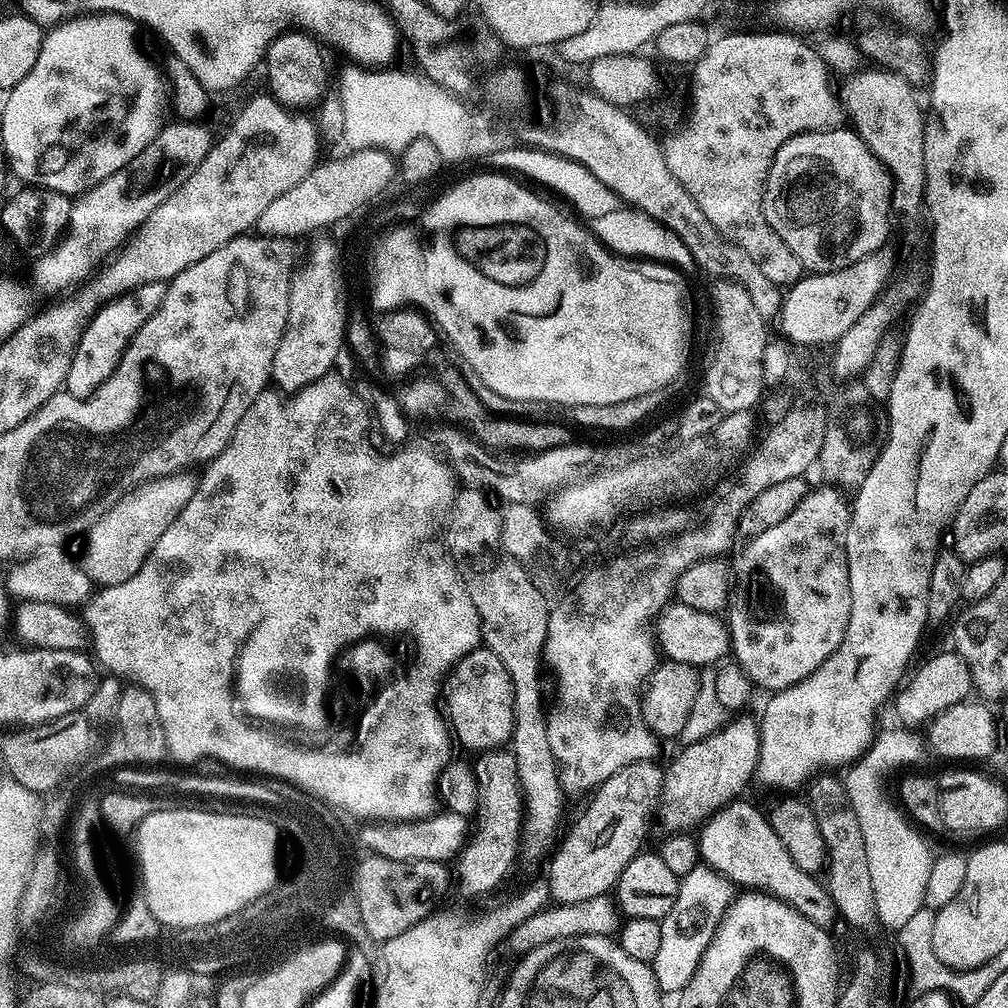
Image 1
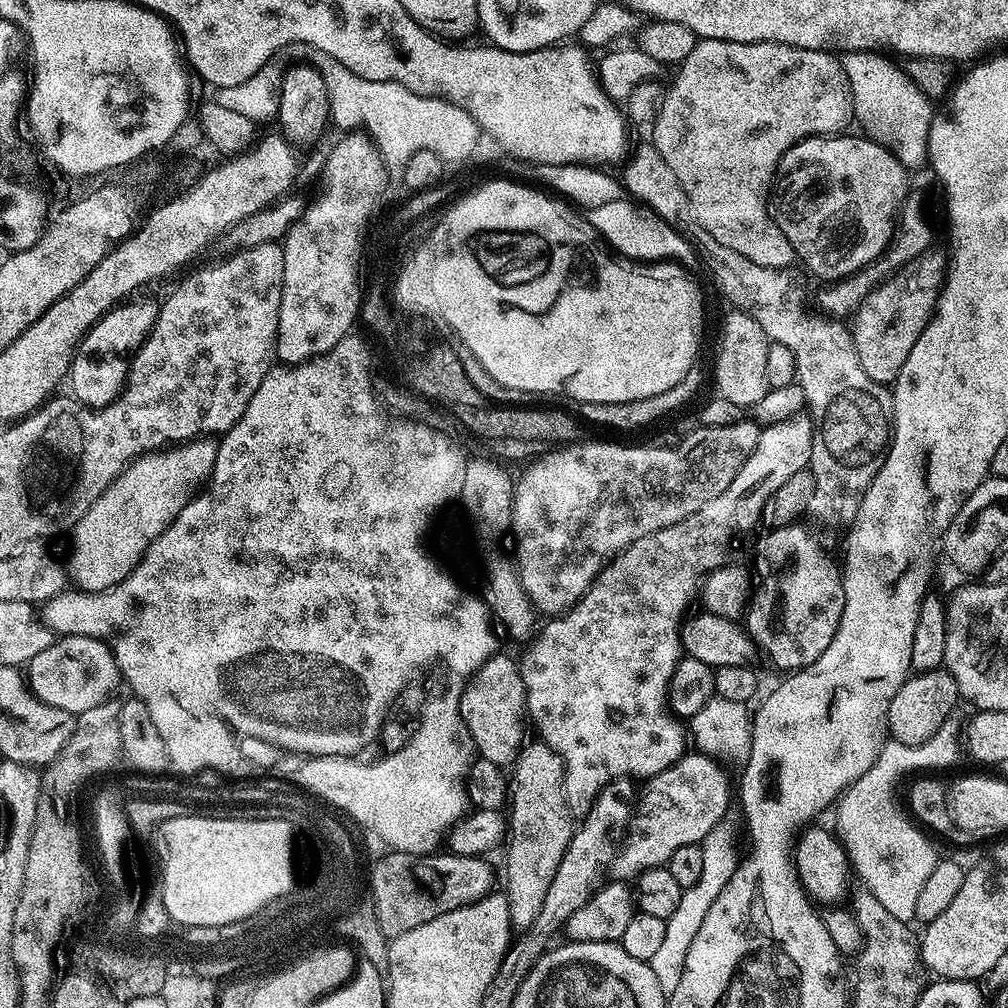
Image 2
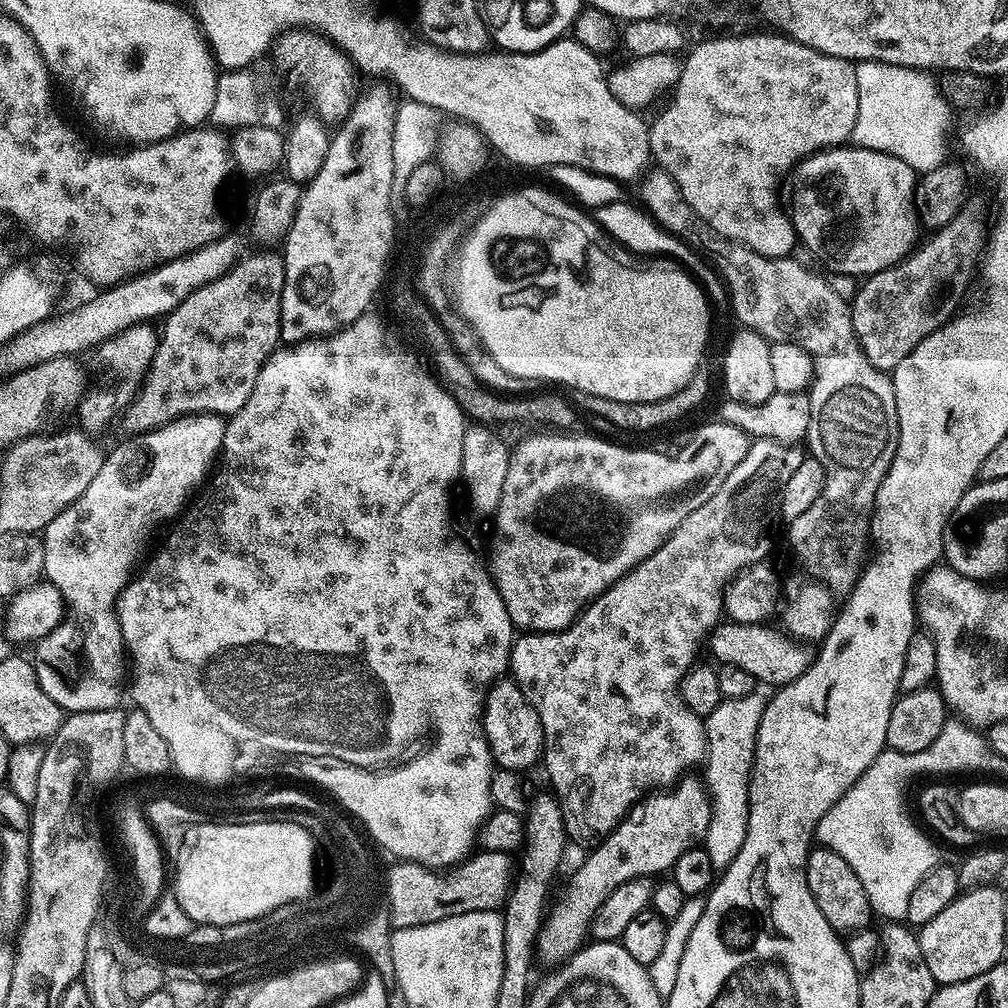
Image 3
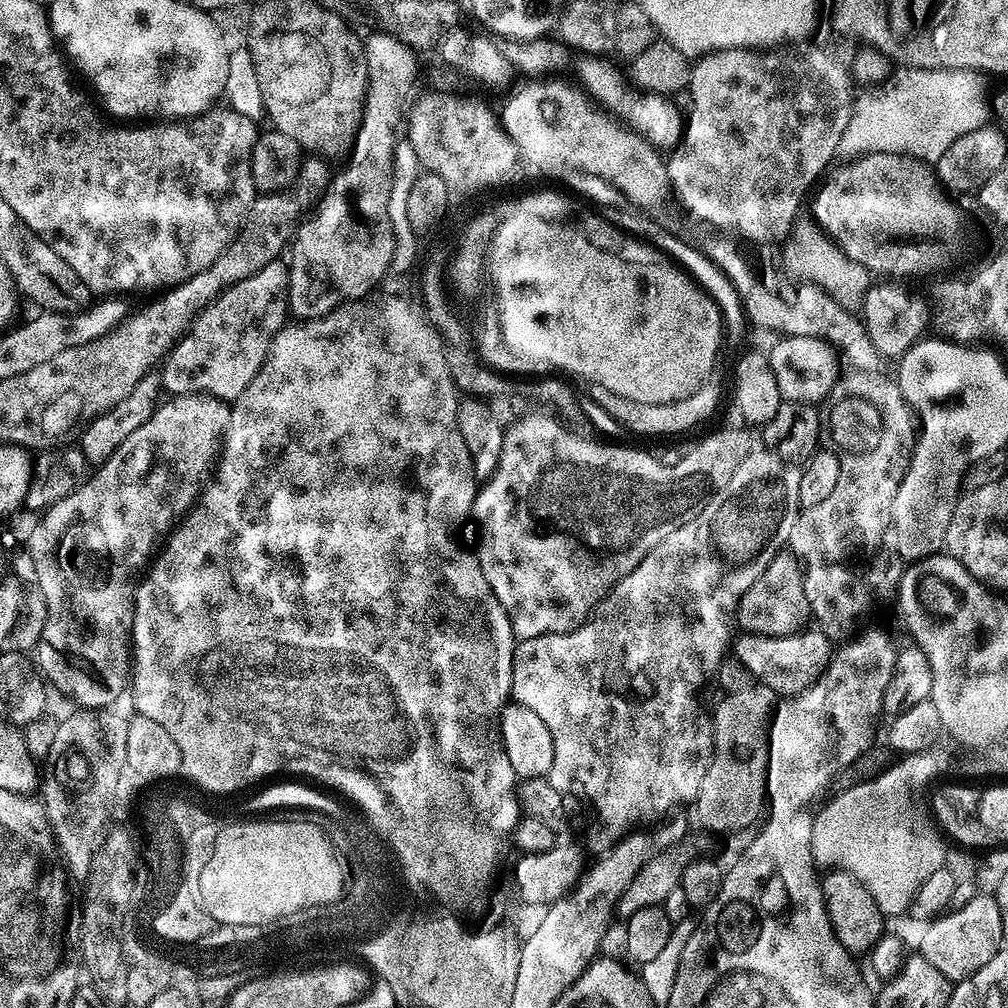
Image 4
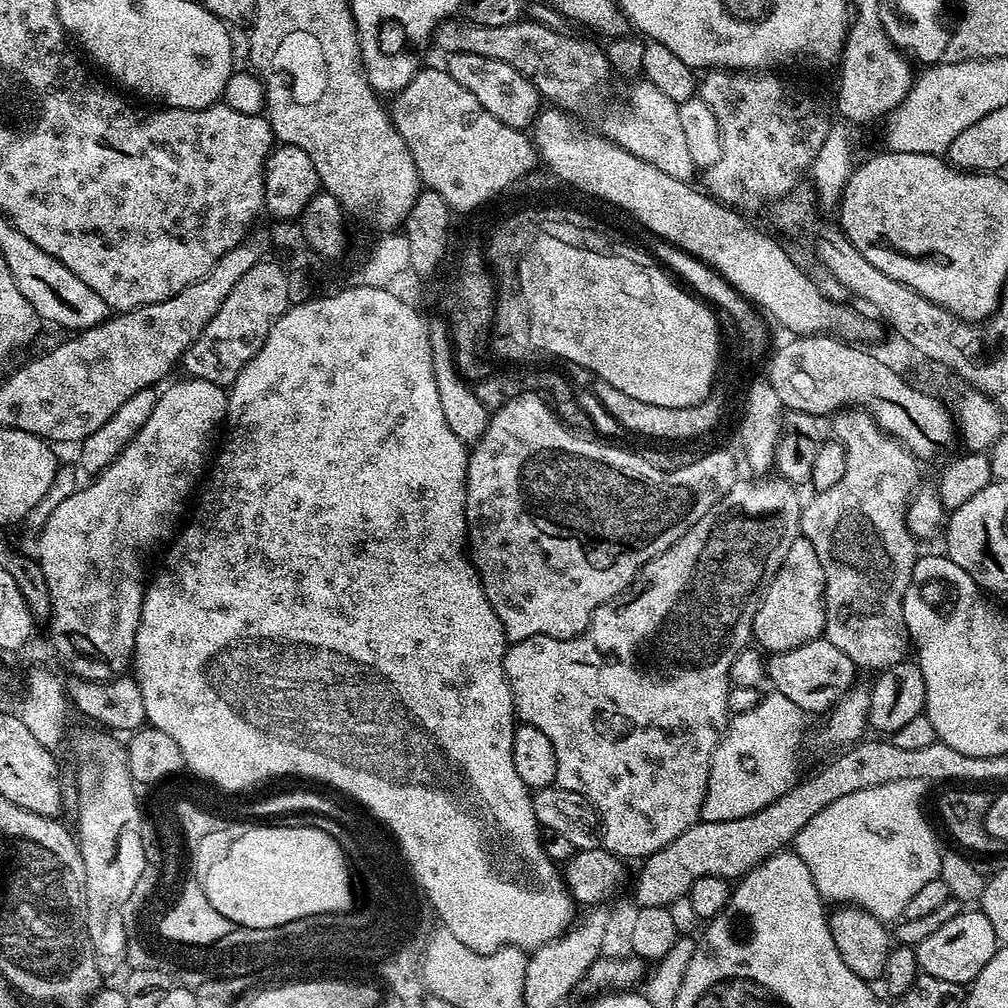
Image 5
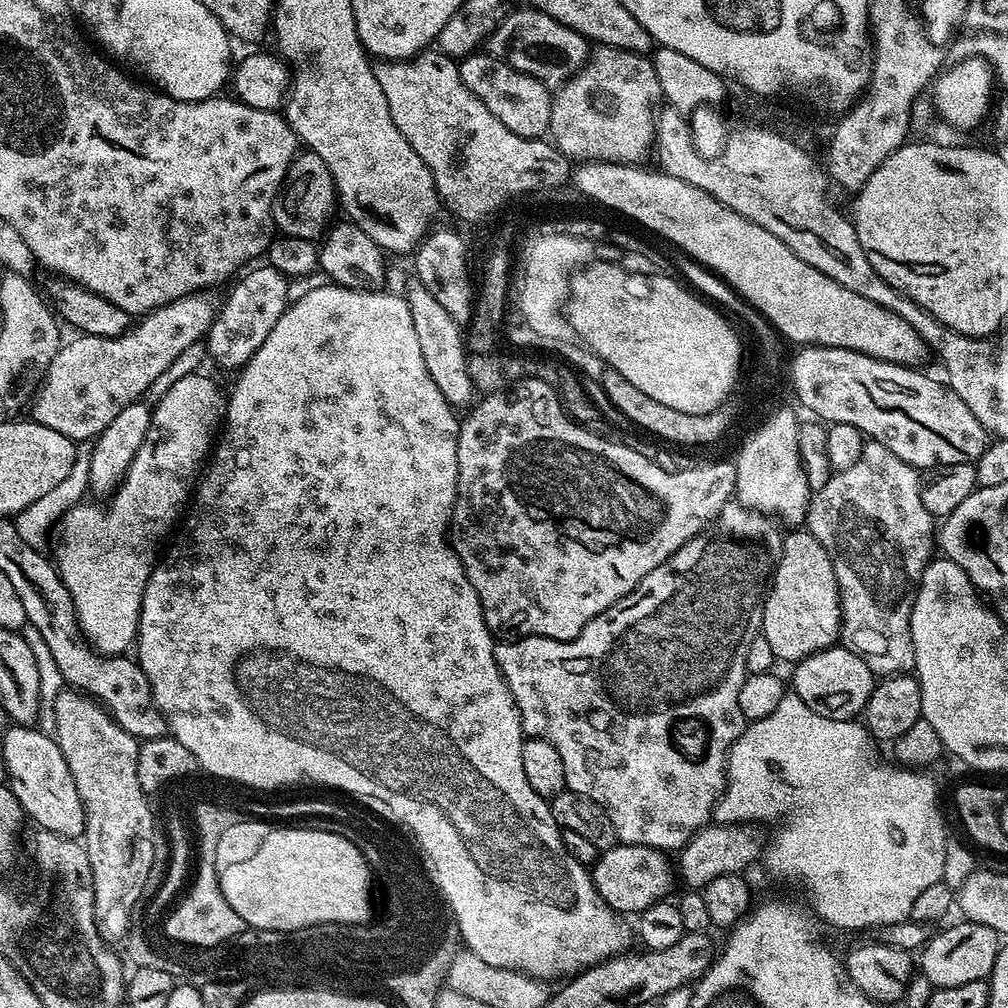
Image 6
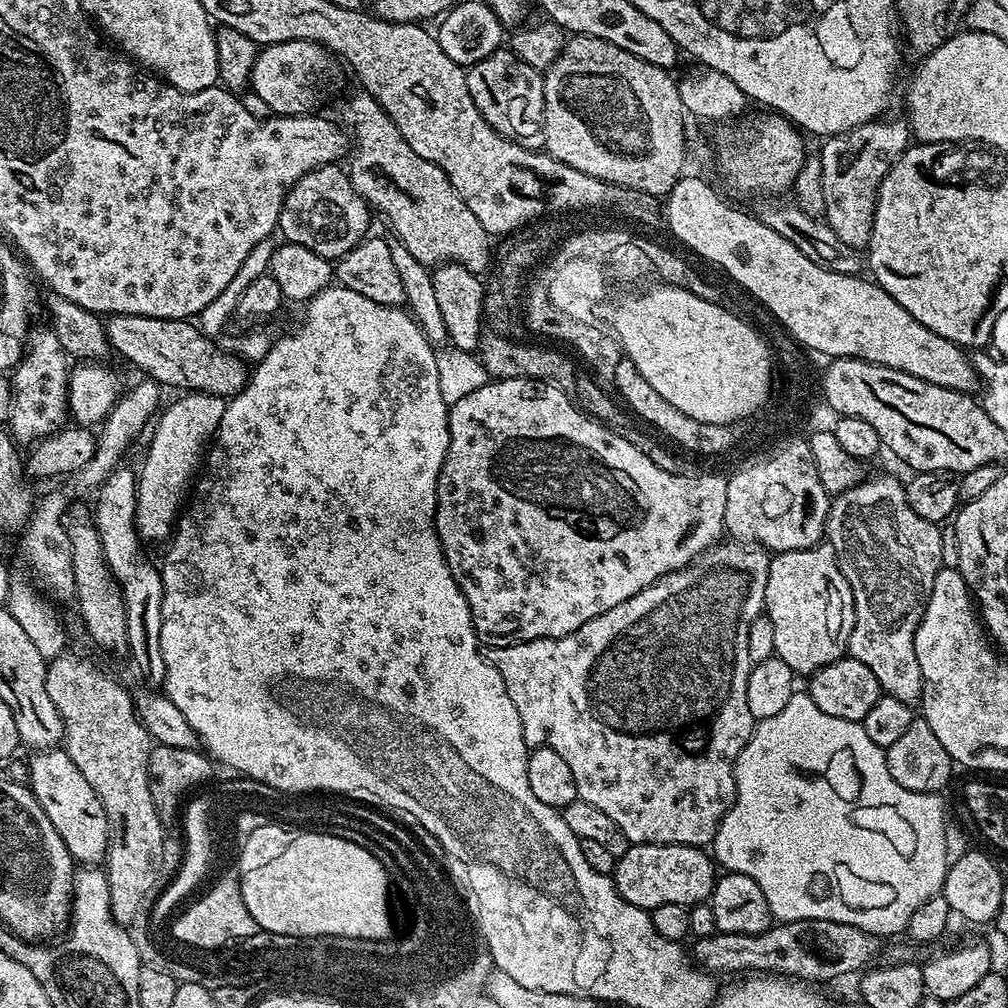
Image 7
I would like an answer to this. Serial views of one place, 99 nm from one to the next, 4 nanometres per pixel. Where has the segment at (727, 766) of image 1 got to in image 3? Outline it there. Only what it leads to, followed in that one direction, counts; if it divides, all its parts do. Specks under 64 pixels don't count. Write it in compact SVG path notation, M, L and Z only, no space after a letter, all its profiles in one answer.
M696 774L685 775L667 790L657 790L638 800L627 816L617 824L615 830L608 833L591 849L593 852L581 862L580 869L572 878L572 885L568 888L568 897L565 898L564 905L553 916L551 913L541 929L541 938L538 942L540 956L556 960L552 962L563 962L579 952L589 939L592 918L598 906L602 906L602 902L606 902L606 898L610 898L610 894L614 894L614 890L618 890L622 882L630 882L639 876L659 877L667 873L674 866L674 862L678 862L678 858L686 854L686 850L703 845L704 835L712 817L712 797L707 783L699 775L697 777L692 775Z

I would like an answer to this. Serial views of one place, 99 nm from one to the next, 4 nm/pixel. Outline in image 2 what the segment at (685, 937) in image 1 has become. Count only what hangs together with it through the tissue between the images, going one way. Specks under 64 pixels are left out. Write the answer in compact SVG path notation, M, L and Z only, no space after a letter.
M726 826L710 830L706 838L700 844L702 850L702 876L694 886L683 889L680 901L666 920L666 942L654 953L650 961L654 970L654 978L658 978L658 986L662 986L665 994L678 990L678 982L682 982L682 974L686 966L686 956L690 954L690 946L694 938L698 938L698 930L702 930L702 922L706 922L706 914L710 914L710 906L714 906L714 900L718 894L730 882L730 878L738 867L736 850L732 846L732 836Z

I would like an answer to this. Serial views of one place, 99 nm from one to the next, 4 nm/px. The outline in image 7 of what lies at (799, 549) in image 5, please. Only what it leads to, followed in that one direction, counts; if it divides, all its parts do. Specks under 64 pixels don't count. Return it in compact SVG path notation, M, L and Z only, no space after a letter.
M827 542L806 550L777 552L768 561L764 612L774 622L774 656L786 662L797 677L808 678L812 673L830 666L835 660L845 659L850 630L854 630L854 598L852 587L846 582L842 570L836 565L836 555Z

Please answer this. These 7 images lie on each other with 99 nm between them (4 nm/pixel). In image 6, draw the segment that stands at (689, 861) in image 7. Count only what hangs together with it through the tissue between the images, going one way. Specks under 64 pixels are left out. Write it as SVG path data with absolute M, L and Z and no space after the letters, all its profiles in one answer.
M617 843L616 847L603 849L597 855L595 864L591 865L590 868L592 881L598 890L598 894L615 912L618 914L625 914L624 912L639 914L647 910L652 904L657 904L659 900L663 900L669 895L667 892L668 887L672 884L672 876L674 880L674 864L673 861L671 864L664 856L667 855L659 848Z

